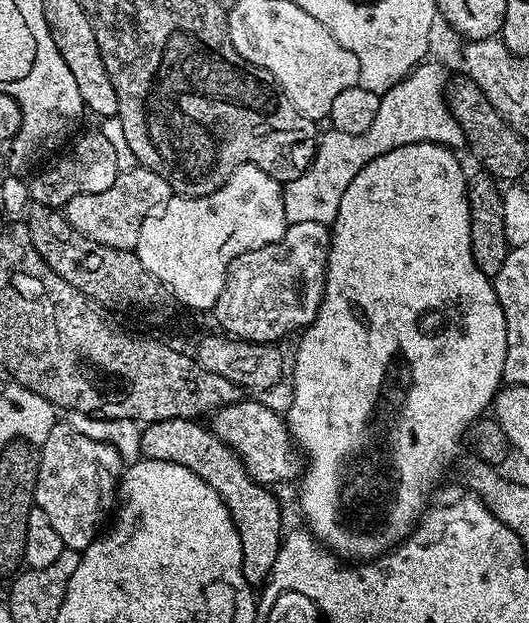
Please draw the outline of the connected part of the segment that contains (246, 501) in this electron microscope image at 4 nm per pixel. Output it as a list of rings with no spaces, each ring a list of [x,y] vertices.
[[[174,418],[173,420],[157,420],[146,423],[141,429],[141,455],[144,458],[165,460],[173,464],[181,464],[181,468],[189,468],[191,475],[205,480],[205,484],[209,484],[209,488],[213,488],[217,492],[217,496],[221,496],[221,500],[229,508],[233,524],[241,536],[245,580],[252,588],[262,587],[271,577],[271,569],[277,560],[281,541],[279,529],[283,526],[283,510],[279,507],[278,500],[267,491],[270,489],[264,483],[257,482],[249,476],[243,459],[235,451],[230,450],[202,421],[194,418]]]

